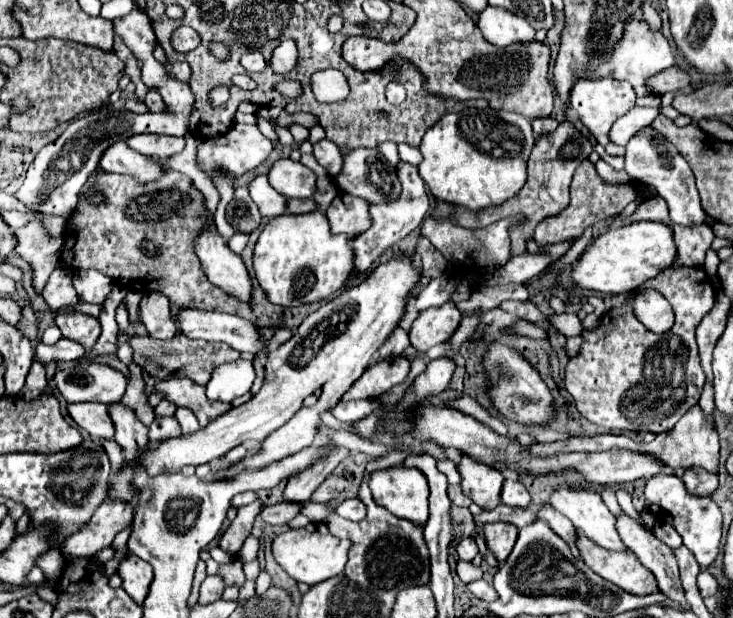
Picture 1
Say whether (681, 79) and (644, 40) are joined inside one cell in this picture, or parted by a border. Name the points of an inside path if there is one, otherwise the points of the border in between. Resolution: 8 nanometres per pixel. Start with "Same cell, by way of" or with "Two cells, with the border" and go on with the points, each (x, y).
Two cells, with the border (652, 93), (646, 86), (647, 80), (656, 73), (675, 66)

